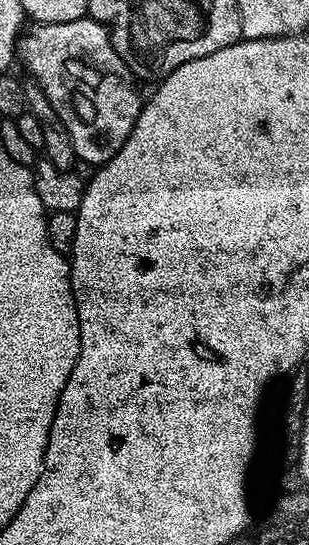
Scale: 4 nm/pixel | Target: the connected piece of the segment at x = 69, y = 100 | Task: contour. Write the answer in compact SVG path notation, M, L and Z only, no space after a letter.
M83 18L76 22L63 24L33 25L31 32L23 31L16 40L16 56L28 71L34 75L33 83L41 88L52 110L60 118L60 122L68 130L74 143L74 155L79 161L93 166L101 166L119 152L138 122L142 112L144 96L138 93L139 85L135 76L122 63L120 54L110 41L110 33L103 24L96 20Z

